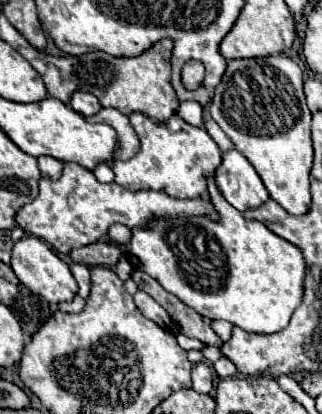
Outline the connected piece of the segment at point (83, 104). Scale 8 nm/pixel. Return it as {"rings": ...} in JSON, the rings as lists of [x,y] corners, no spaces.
{"rings":[[[82,90],[72,92],[72,98],[70,98],[68,104],[70,104],[78,114],[82,114],[82,116],[94,116],[94,114],[98,114],[98,112],[102,110],[98,98],[92,96],[92,94],[88,94],[88,92],[82,92]]]}

